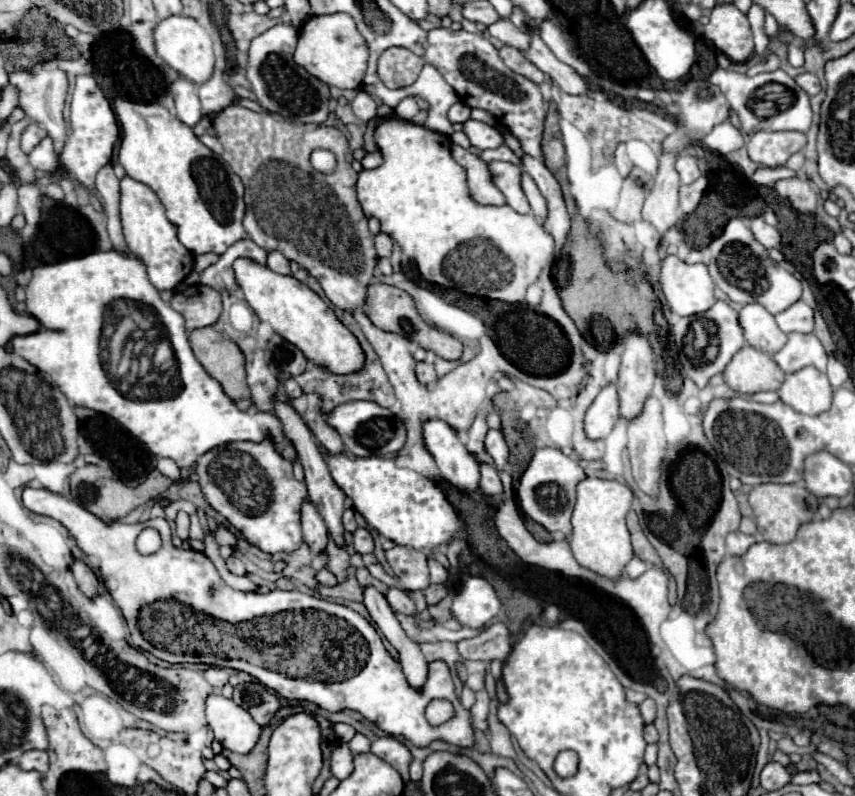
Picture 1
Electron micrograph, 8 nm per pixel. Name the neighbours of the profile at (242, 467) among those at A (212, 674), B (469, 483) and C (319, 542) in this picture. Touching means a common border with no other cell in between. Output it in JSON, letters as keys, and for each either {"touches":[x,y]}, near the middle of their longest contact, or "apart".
{"A":"apart","B":"apart","C":{"touches":[300,519]}}

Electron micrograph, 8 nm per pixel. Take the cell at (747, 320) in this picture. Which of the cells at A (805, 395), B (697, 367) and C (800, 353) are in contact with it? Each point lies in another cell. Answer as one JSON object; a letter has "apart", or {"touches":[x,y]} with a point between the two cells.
{"A":"apart","B":{"touches":[743,334]},"C":{"touches":[783,345]}}

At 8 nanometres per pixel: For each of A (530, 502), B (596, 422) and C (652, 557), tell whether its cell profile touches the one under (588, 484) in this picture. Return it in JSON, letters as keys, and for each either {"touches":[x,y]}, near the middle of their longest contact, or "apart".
{"A":{"touches":[575,505]},"B":"apart","C":{"touches":[631,542]}}

